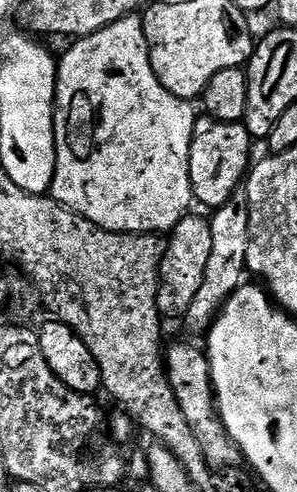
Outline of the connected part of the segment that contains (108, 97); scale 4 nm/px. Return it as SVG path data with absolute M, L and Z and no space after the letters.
M130 16L95 32L90 38L79 38L72 43L73 46L65 55L60 55L57 68L57 105L53 112L55 124L55 140L57 141L57 159L55 160L55 176L51 197L68 210L75 211L79 216L91 220L96 226L105 230L114 230L120 234L155 234L168 235L190 213L189 205L194 205L191 176L189 175L189 153L191 152L191 136L195 113L188 101L177 98L155 76L149 59L147 36L141 27L141 18Z

